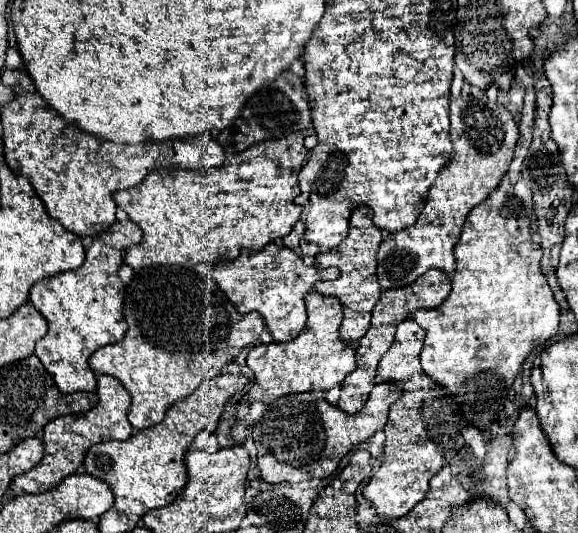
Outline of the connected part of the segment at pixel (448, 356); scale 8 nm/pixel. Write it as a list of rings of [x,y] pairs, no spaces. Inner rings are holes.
[[[499,189],[479,203],[467,215],[459,243],[455,245],[457,269],[451,277],[451,295],[437,309],[417,309],[413,313],[413,321],[427,331],[421,351],[423,371],[435,383],[449,389],[467,425],[473,425],[479,431],[491,431],[493,425],[513,423],[507,405],[507,401],[517,401],[513,383],[517,383],[521,367],[533,347],[543,345],[557,335],[561,309],[539,267],[541,249],[531,241],[531,217],[533,215],[529,215],[515,197],[505,195]]]

